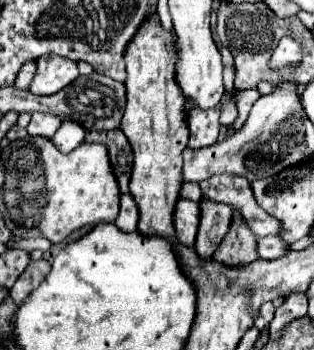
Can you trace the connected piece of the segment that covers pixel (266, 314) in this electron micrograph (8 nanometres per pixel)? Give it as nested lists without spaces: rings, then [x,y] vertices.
[[[263,303],[261,305],[261,311],[259,311],[257,319],[255,319],[255,327],[261,331],[265,325],[269,325],[271,319],[274,317],[274,312],[275,307],[273,307],[273,303]]]

